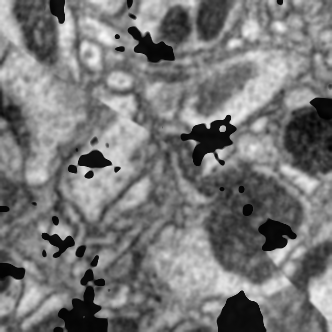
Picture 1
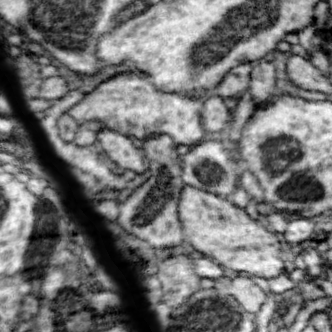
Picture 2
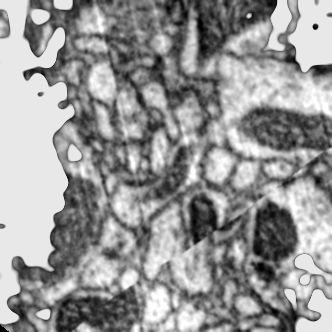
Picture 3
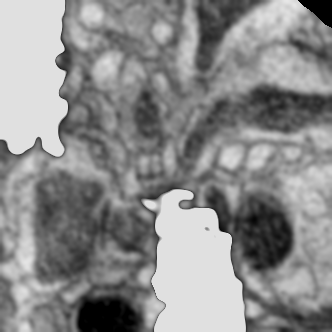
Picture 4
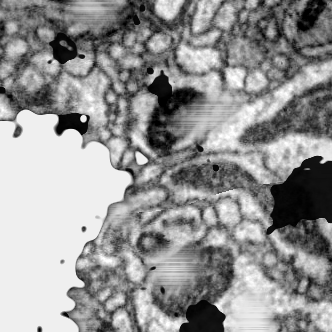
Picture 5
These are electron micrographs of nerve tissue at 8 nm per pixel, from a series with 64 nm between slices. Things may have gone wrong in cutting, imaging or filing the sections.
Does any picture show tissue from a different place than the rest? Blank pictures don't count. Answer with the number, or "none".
none

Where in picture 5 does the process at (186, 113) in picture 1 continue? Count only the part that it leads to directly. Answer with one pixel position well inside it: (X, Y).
(154, 195)

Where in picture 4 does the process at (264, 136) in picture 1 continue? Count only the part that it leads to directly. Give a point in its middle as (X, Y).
(109, 274)

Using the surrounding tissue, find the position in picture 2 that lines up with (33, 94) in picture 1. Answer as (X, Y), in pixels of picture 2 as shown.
(196, 11)

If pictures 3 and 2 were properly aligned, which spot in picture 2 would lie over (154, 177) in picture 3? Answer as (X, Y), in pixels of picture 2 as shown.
(148, 181)

